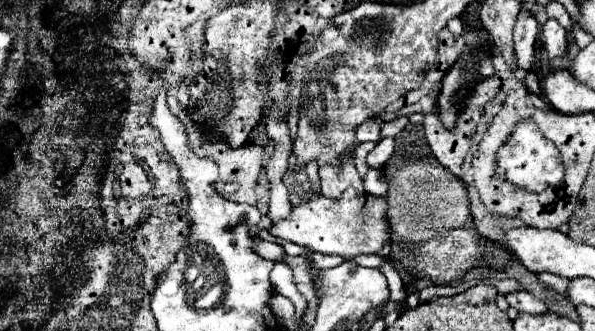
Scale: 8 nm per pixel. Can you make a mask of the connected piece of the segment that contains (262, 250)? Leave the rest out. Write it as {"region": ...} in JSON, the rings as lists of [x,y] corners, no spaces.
{"region":[[[254,237],[252,249],[256,249],[256,253],[260,253],[260,257],[270,259],[270,261],[282,261],[284,259],[284,249],[280,245],[270,243],[270,241],[262,241],[258,237]]]}

